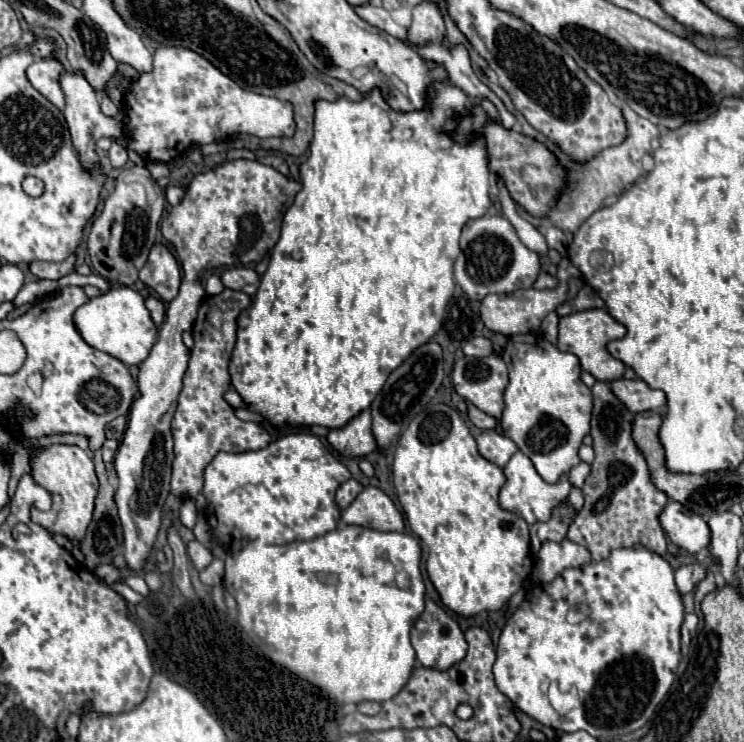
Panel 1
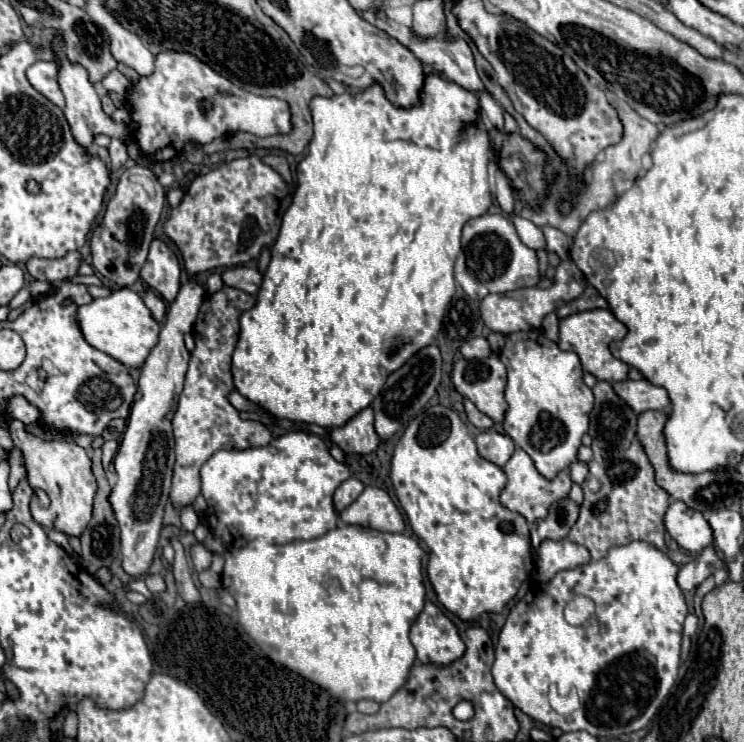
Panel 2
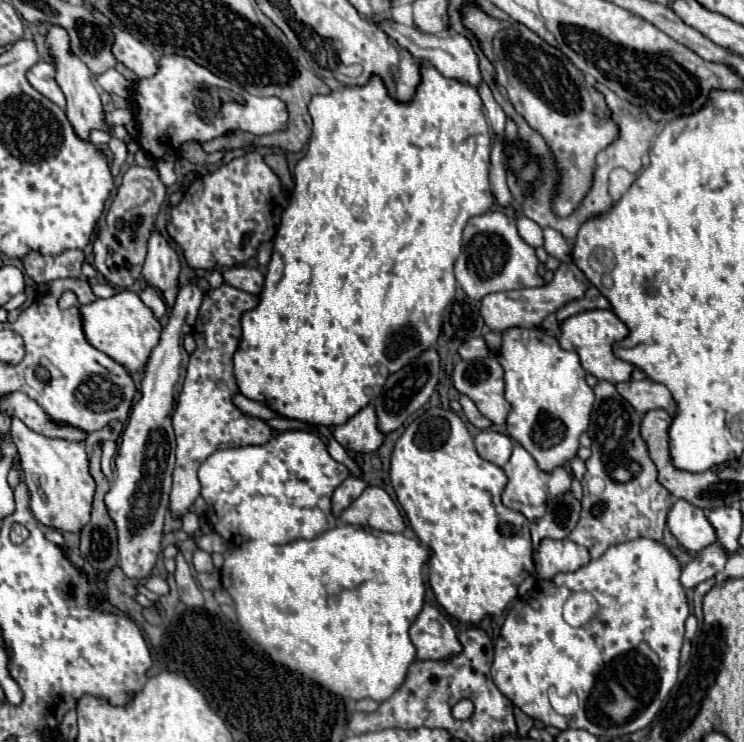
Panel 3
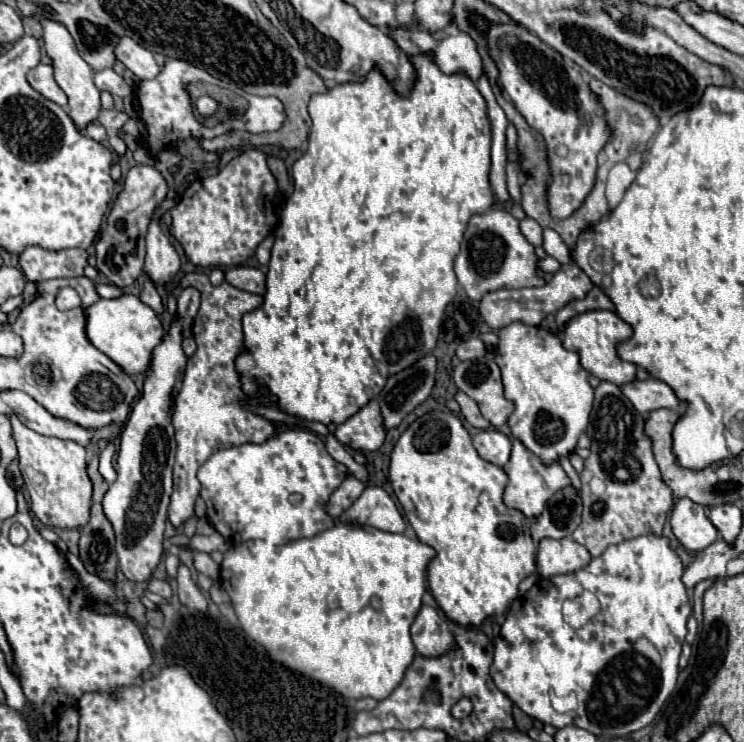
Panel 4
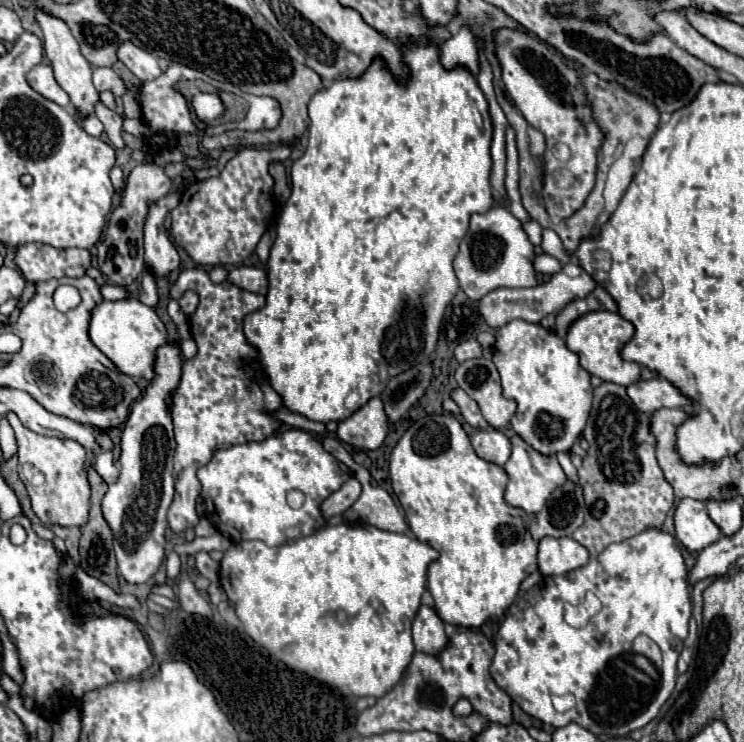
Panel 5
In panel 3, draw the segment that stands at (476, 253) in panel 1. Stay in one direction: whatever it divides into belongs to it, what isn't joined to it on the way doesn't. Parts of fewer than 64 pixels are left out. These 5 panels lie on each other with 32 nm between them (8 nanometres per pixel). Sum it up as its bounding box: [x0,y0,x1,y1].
[454,210,544,300]

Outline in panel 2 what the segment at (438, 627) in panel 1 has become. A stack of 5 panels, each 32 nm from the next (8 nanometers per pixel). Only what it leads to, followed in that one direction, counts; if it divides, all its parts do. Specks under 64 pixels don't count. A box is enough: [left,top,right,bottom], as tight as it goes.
[410,602,464,662]

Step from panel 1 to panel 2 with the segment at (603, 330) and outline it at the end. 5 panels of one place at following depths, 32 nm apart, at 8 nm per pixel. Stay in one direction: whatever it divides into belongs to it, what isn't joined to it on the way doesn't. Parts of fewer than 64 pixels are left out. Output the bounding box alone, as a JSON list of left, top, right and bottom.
[558,310,630,384]

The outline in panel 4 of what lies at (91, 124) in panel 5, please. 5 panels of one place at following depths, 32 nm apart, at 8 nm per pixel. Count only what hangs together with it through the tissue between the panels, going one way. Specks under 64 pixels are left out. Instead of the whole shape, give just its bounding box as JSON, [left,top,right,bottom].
[86,120,108,142]

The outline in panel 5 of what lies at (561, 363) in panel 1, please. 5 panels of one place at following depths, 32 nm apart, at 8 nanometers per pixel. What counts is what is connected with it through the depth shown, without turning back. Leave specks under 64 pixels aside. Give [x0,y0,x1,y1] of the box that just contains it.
[492,320,592,454]

